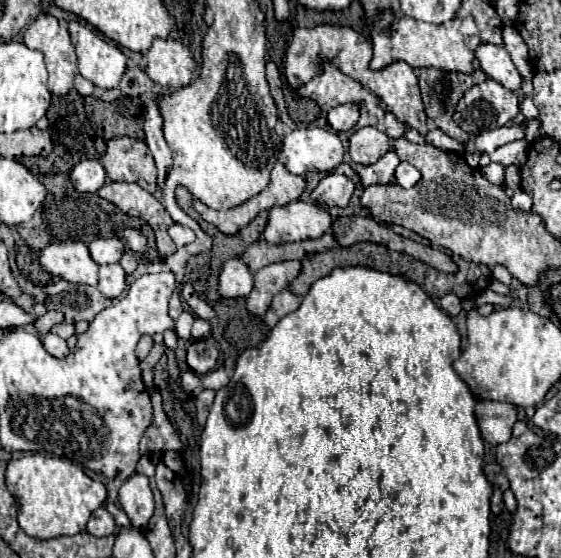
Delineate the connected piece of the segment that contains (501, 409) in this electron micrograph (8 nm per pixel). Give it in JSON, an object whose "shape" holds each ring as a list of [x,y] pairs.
{"shape":[[[478,401],[474,409],[484,441],[492,445],[506,443],[516,423],[516,407],[500,401]]]}

